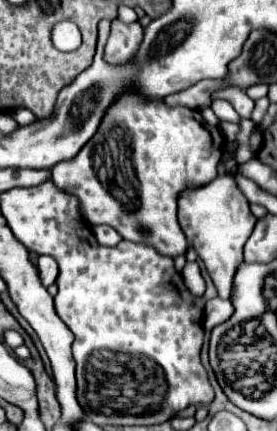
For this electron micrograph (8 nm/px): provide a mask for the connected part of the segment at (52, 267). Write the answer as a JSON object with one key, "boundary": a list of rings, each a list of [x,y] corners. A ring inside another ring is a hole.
{"boundary":[[[40,256],[40,258],[38,258],[38,270],[40,270],[40,282],[42,282],[44,286],[54,284],[58,266],[56,266],[56,260],[54,260],[52,256]]]}

